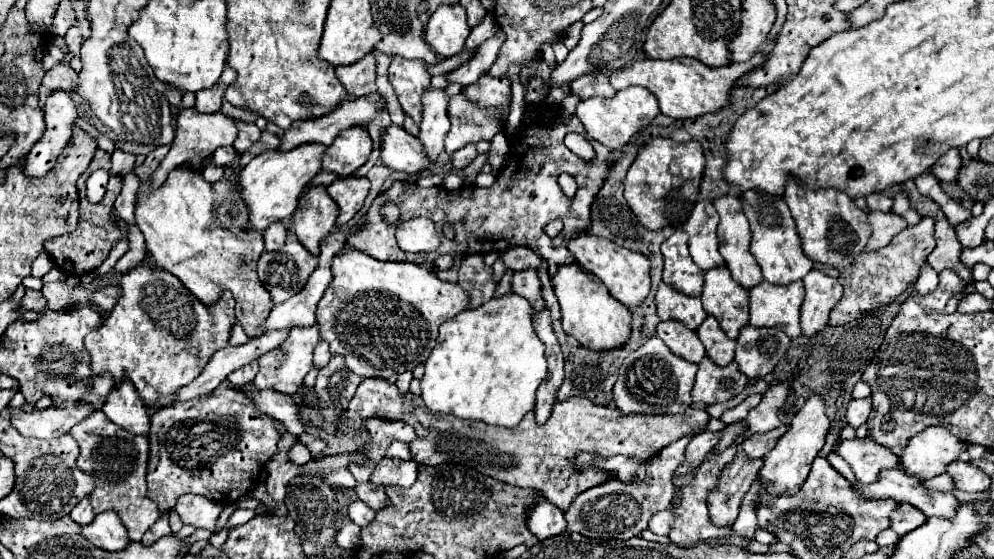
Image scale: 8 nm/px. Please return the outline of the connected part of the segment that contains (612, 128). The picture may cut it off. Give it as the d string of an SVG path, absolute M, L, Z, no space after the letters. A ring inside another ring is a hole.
M628 86L620 92L616 92L616 96L612 96L612 98L588 98L588 100L582 100L576 108L576 116L584 124L590 138L598 140L600 144L604 144L610 150L618 150L636 132L644 130L658 114L660 114L660 110L658 110L656 96L652 96L652 92L648 92L642 86Z

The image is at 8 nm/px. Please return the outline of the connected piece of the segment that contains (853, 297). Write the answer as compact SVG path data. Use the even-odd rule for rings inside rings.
M922 218L916 226L906 226L892 242L880 250L874 252L862 252L856 256L854 264L840 270L840 284L844 286L844 294L840 302L830 312L830 324L846 324L852 320L858 320L860 314L878 310L892 302L898 294L902 294L910 282L916 282L916 276L920 274L920 264L926 262L928 252L936 246L934 242L934 220Z

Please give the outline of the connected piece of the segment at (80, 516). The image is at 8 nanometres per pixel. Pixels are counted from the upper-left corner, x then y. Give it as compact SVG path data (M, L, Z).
M84 496L70 512L72 520L78 522L78 524L90 524L94 520L94 512L92 512L92 506L90 506L90 496Z

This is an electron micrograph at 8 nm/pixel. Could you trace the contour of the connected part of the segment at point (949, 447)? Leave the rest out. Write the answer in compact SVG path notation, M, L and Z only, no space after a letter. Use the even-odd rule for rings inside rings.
M926 428L908 440L904 452L900 454L898 468L918 480L926 480L944 474L946 466L958 460L964 450L966 444L952 436L946 428Z

